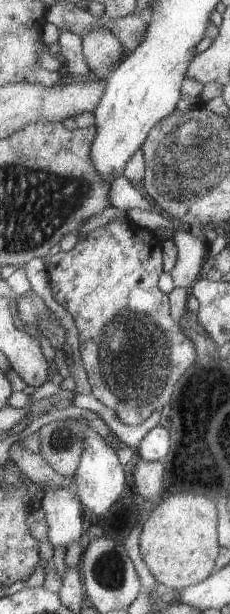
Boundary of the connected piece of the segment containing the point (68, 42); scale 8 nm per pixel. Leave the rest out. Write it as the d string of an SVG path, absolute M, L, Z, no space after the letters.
M69 30L61 31L58 42L69 76L91 78L93 73L84 54L82 36Z

